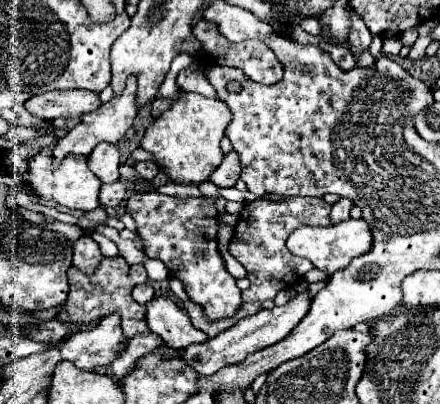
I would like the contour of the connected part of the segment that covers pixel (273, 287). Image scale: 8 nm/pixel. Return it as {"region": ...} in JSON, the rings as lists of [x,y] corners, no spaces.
{"region":[[[259,197],[245,203],[229,245],[231,255],[247,269],[247,279],[251,281],[251,287],[243,291],[243,301],[263,303],[267,299],[275,299],[281,289],[293,287],[307,271],[313,269],[313,263],[309,259],[295,257],[285,247],[285,241],[301,225],[331,225],[331,207],[331,203],[317,197],[283,197],[281,201]]]}

